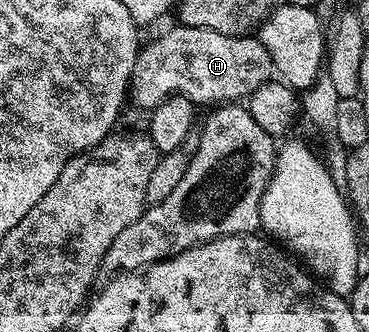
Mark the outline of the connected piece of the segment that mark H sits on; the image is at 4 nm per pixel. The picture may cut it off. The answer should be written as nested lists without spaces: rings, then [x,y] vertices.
[[[179,23],[156,38],[140,48],[129,84],[130,104],[144,111],[156,109],[166,97],[173,96],[189,99],[197,107],[239,103],[272,80],[271,56],[258,36],[230,37]]]

